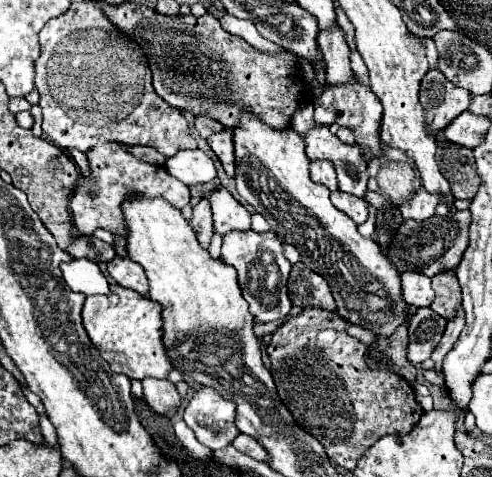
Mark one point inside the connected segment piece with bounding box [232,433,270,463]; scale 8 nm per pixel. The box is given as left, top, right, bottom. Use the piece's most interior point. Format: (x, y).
(249, 445)

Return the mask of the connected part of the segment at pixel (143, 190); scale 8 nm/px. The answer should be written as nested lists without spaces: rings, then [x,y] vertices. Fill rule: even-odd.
[[[110,143],[96,145],[86,153],[86,157],[96,175],[98,191],[92,193],[92,189],[84,177],[78,181],[78,185],[74,189],[74,195],[70,201],[70,211],[72,211],[74,223],[76,223],[80,235],[92,235],[96,227],[108,229],[110,233],[124,235],[126,229],[124,229],[124,217],[120,213],[120,205],[122,205],[124,197],[130,193],[138,193],[138,195],[146,195],[146,197],[162,195],[178,209],[182,209],[190,201],[190,189],[184,183],[180,183],[178,179],[174,179],[172,175],[168,175],[164,167],[148,165],[148,163],[132,157],[130,153],[126,153],[120,147],[114,147]]]

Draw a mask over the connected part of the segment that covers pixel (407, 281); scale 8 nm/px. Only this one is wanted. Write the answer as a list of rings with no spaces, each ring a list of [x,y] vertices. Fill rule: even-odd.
[[[404,271],[400,277],[402,277],[404,301],[414,309],[430,307],[430,303],[434,301],[434,289],[430,285],[430,277],[418,275],[418,271]]]

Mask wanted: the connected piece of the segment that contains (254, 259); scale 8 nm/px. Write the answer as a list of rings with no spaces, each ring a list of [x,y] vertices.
[[[232,231],[224,237],[222,243],[222,259],[238,271],[238,283],[244,299],[250,303],[250,313],[256,321],[268,323],[274,319],[282,319],[290,313],[292,303],[288,299],[286,281],[290,273],[290,261],[284,257],[284,245],[274,231],[256,233],[248,231]]]

